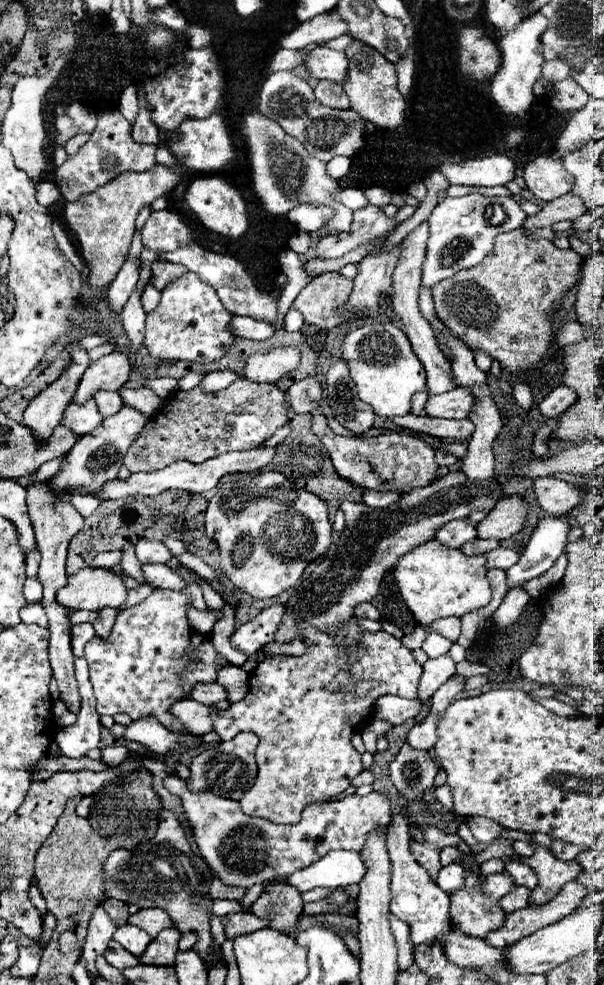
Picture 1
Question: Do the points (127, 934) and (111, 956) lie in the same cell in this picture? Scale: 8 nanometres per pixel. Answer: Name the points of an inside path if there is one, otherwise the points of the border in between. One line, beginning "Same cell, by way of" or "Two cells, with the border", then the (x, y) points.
Two cells, with the border (113, 940), (120, 943), (120, 945), (122, 945), (124, 949), (127, 949), (130, 953), (132, 953), (132, 955), (135, 955), (139, 958)

